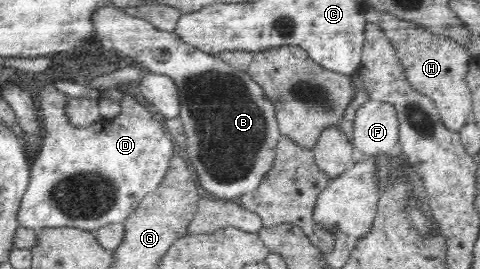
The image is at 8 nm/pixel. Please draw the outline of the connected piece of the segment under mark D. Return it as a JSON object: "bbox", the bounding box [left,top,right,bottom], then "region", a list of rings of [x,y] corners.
{"bbox":[18,83,176,231],"region":[[[51,83],[42,91],[42,106],[38,113],[42,145],[31,160],[31,178],[18,209],[18,223],[22,227],[92,231],[124,222],[136,211],[144,197],[162,183],[176,154],[171,135],[165,133],[162,125],[154,120],[149,106],[140,104],[135,98],[128,98],[128,102],[122,103],[121,112],[116,117],[101,119],[98,125],[85,128],[72,125],[65,114],[69,98],[51,87]]]}

